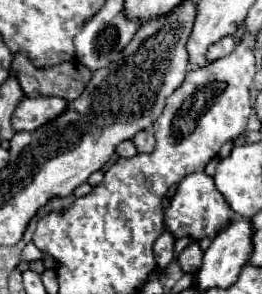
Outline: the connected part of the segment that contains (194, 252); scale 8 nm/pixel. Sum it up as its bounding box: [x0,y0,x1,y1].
[179,243,203,273]

